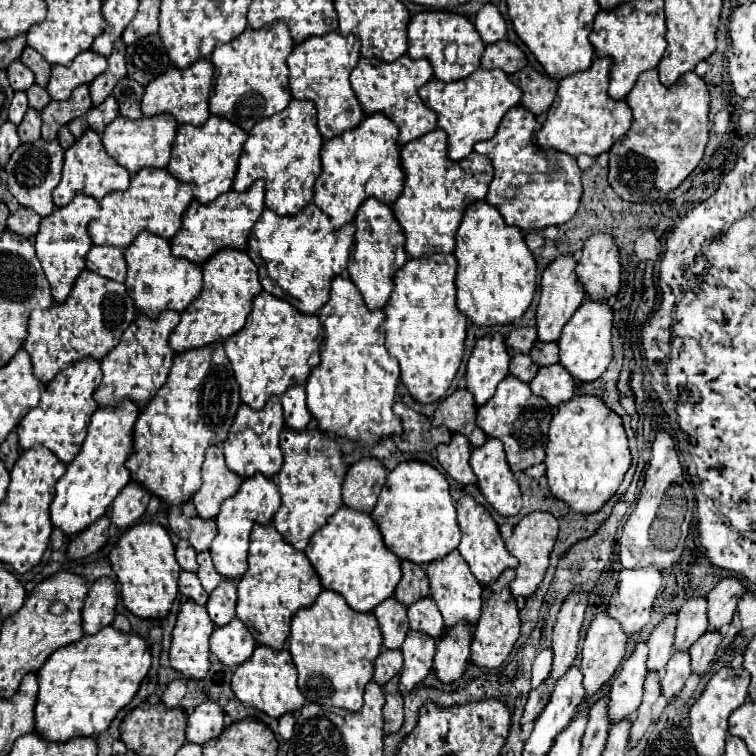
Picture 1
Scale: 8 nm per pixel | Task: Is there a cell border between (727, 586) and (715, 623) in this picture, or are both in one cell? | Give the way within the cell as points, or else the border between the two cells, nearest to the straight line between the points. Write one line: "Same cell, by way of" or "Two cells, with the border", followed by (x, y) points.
Same cell, by way of (716, 604)

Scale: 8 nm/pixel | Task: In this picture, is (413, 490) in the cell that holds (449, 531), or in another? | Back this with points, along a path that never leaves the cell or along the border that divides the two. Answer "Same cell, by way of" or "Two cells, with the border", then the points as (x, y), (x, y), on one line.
Same cell, by way of (434, 506)

